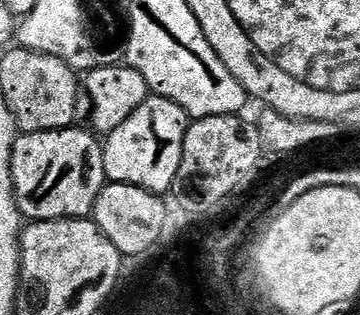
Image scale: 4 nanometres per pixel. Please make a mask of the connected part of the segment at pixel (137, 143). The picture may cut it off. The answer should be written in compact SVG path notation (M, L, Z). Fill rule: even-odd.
M150 105L136 107L117 123L120 124L108 135L108 144L102 147L103 174L111 182L128 183L157 197L163 196L172 187L178 169L181 128L167 123L163 113Z

